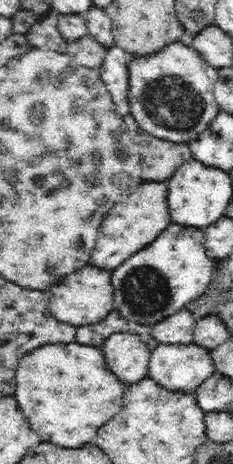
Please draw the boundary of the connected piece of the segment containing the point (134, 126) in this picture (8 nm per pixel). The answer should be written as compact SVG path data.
M131 114L123 117L129 135L141 150L142 180L162 182L168 180L178 166L192 160L189 143L170 142L153 137L140 128Z

